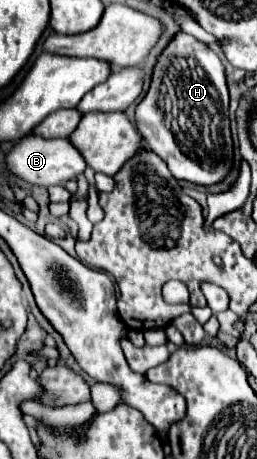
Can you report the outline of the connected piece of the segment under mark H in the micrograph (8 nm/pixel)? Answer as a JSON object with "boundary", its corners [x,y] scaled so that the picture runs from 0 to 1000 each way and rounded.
{"boundary":[[[689,70],[642,109],[611,122],[588,161],[588,187],[564,214],[541,222],[525,240],[525,270],[549,296],[580,309],[580,322],[611,331],[673,375],[689,392],[735,392],[774,405],[821,405],[852,397],[899,366],[907,344],[907,305],[891,283],[891,205],[868,139],[844,118],[798,100],[790,92],[759,87],[720,70]]]}

